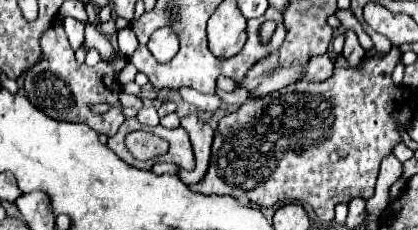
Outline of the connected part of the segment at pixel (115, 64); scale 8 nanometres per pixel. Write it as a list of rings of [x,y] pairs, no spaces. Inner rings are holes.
[[[51,26],[49,30],[45,30],[41,34],[39,44],[41,44],[41,60],[25,72],[23,80],[23,92],[27,100],[53,120],[83,122],[101,134],[113,136],[125,120],[123,106],[119,102],[121,86],[117,82],[117,74],[127,64],[127,58],[121,56],[121,52],[117,52],[115,60],[111,62],[99,60],[99,64],[95,66],[79,64],[75,60],[73,48],[69,48],[69,40],[65,40],[65,32],[61,26]],[[97,104],[109,104],[109,110],[105,114],[97,114],[93,110]]]

